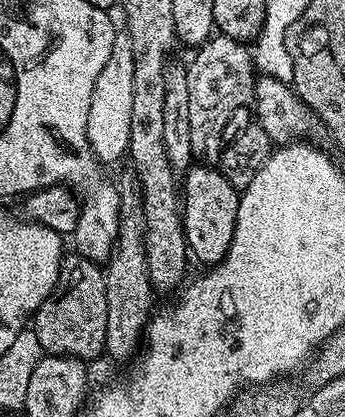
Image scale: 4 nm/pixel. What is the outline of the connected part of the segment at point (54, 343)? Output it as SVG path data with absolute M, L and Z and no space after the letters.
M67 267L60 268L59 278L55 284L55 289L45 299L45 303L41 303L41 307L35 313L33 318L33 328L35 333L40 339L41 347L43 348L44 354L53 357L76 357L82 361L88 363L94 362L94 357L103 357L107 344L105 343L105 319L107 318L107 300L105 299L105 279L103 278L104 270L99 267L87 267L91 269L67 269Z

